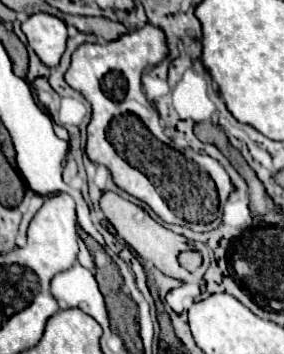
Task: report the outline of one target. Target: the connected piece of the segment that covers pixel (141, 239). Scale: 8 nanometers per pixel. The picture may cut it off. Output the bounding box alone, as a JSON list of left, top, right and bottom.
[101,191,189,277]

